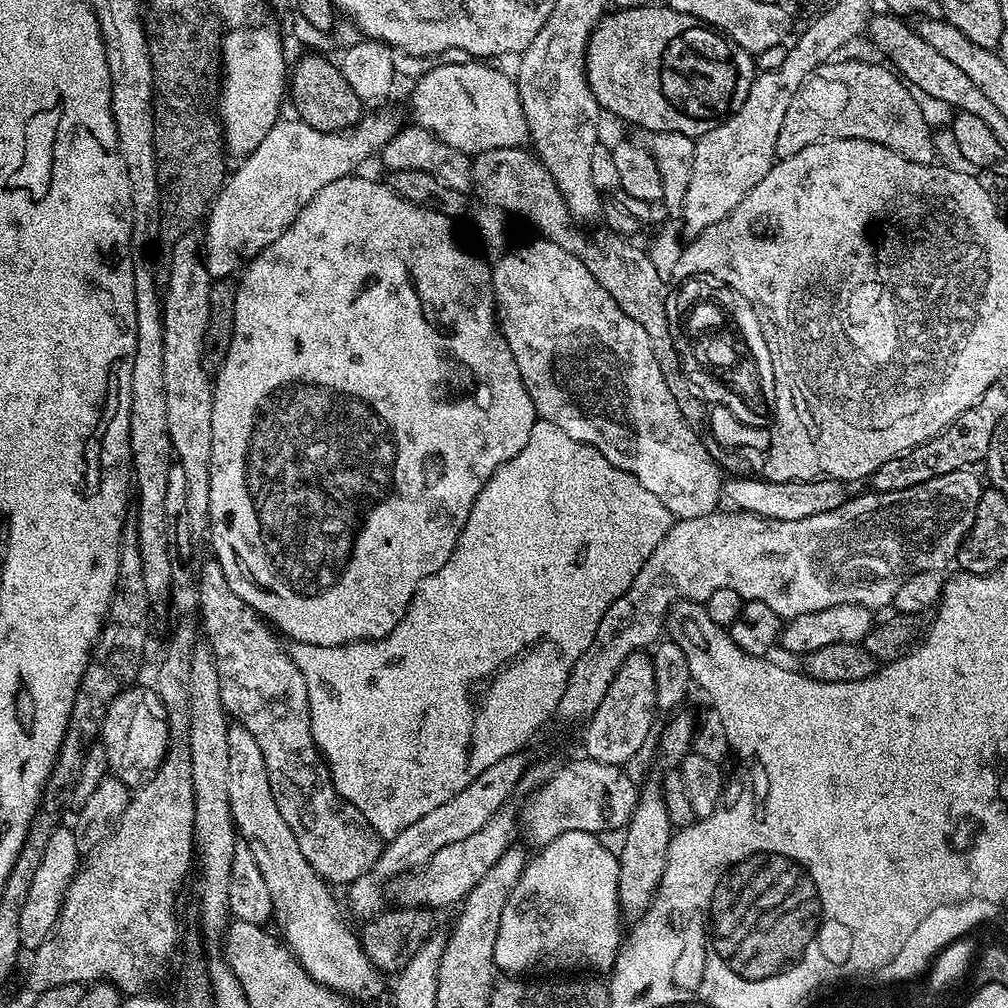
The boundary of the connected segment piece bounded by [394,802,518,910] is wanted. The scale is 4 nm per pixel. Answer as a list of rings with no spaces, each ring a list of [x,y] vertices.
[[[512,802],[502,805],[498,814],[494,814],[494,818],[490,818],[482,830],[470,834],[470,838],[462,838],[462,842],[450,842],[450,846],[442,846],[442,850],[438,850],[438,854],[434,854],[434,858],[430,858],[423,868],[399,877],[394,886],[398,904],[401,907],[437,910],[463,901],[469,890],[482,882],[486,870],[490,870],[490,866],[494,866],[494,862],[498,862],[498,858],[502,858],[502,854],[513,847],[515,840],[512,839],[518,836],[518,808],[514,805]]]

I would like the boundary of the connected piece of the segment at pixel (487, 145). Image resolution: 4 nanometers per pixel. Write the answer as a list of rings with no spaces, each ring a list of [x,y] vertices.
[[[437,63],[411,85],[413,121],[465,154],[525,147],[530,140],[529,128],[517,82],[488,64]]]

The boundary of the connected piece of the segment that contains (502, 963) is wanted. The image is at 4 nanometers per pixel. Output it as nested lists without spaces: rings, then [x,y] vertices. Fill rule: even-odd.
[[[571,832],[570,834],[562,834],[558,838],[554,838],[554,842],[543,845],[539,849],[540,852],[537,856],[533,855],[528,861],[528,865],[524,867],[524,873],[522,878],[518,882],[518,886],[514,886],[514,894],[510,894],[510,898],[506,902],[506,910],[502,910],[502,922],[498,922],[498,942],[494,942],[494,962],[496,963],[497,969],[504,974],[528,974],[524,972],[564,972],[560,974],[568,974],[571,968],[593,968],[596,972],[604,972],[604,974],[611,973],[612,967],[616,965],[616,955],[620,952],[620,946],[622,943],[622,932],[620,936],[620,924],[622,925],[622,917],[620,914],[620,899],[618,898],[618,878],[620,877],[620,861],[618,859],[617,853],[612,852],[603,844],[601,837],[599,835],[593,834],[591,832]]]

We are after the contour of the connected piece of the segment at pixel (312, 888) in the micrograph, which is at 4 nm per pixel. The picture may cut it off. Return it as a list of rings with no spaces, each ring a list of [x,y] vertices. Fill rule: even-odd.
[[[240,723],[228,725],[230,738],[230,810],[236,821],[239,839],[247,845],[258,862],[258,870],[262,870],[262,878],[266,878],[272,900],[275,919],[279,920],[284,931],[283,943],[296,954],[296,959],[304,965],[304,969],[320,984],[334,988],[337,992],[353,994],[364,992],[368,996],[376,996],[384,988],[385,977],[374,967],[360,945],[360,937],[355,931],[348,929],[336,900],[332,897],[333,889],[329,887],[323,876],[319,876],[310,866],[306,854],[302,854],[302,846],[298,846],[298,838],[290,826],[286,826],[286,818],[282,818],[278,810],[278,802],[274,798],[274,790],[270,786],[270,774],[266,766],[266,758],[262,758],[262,750]]]

